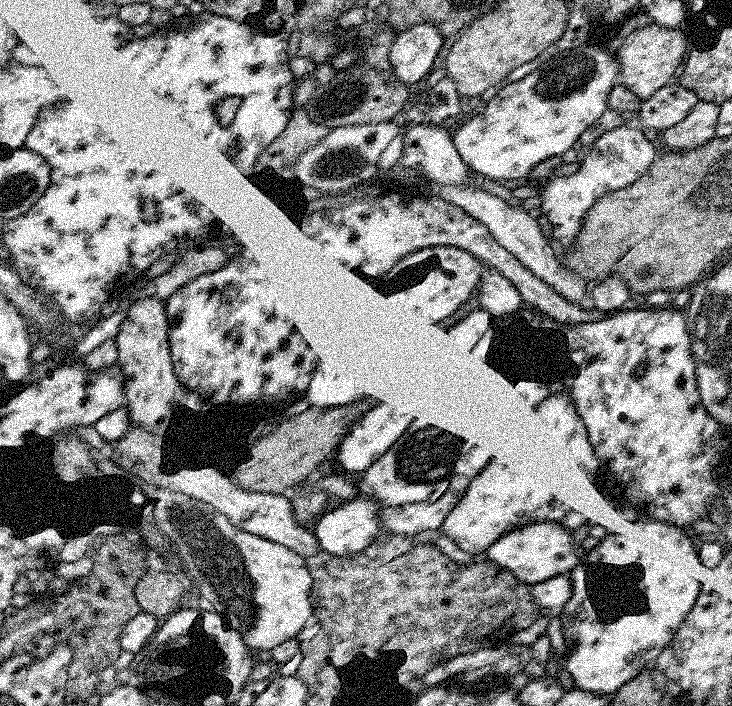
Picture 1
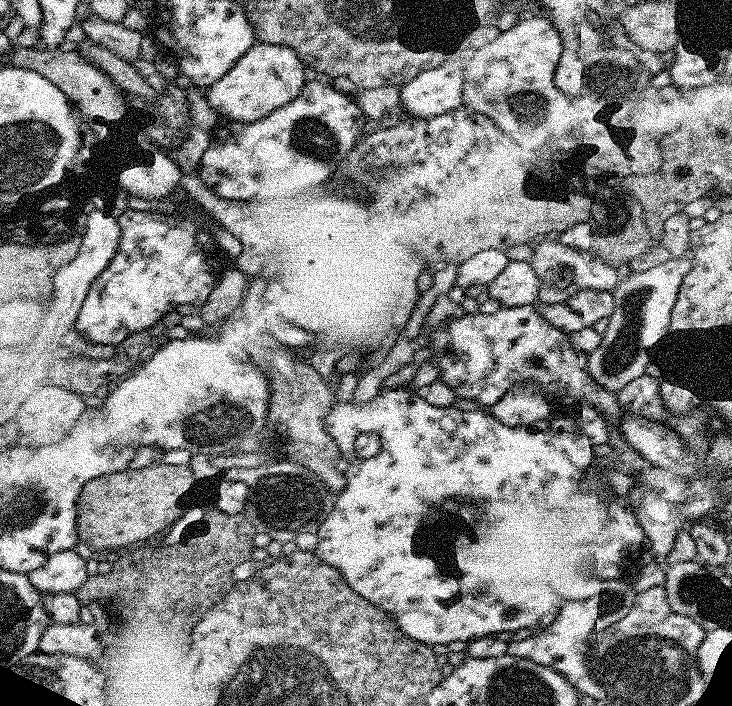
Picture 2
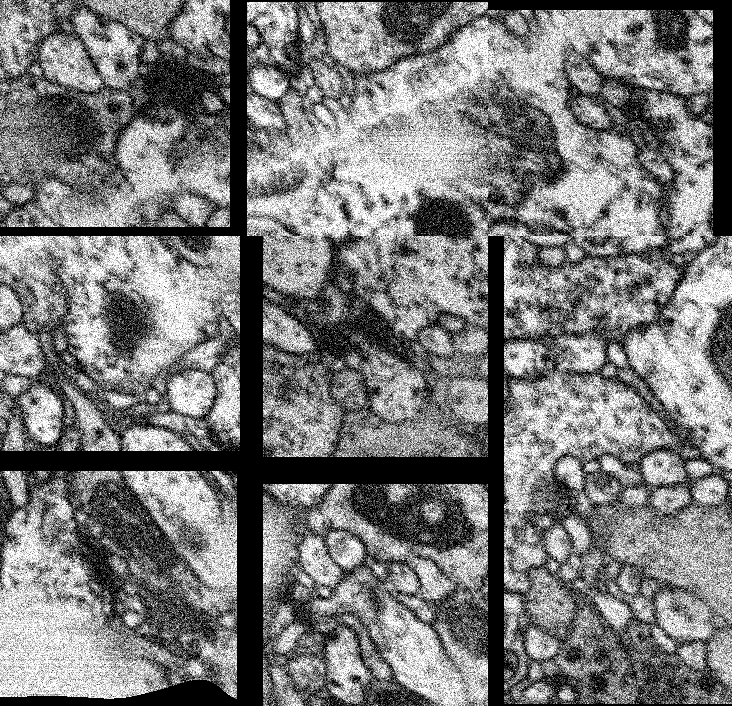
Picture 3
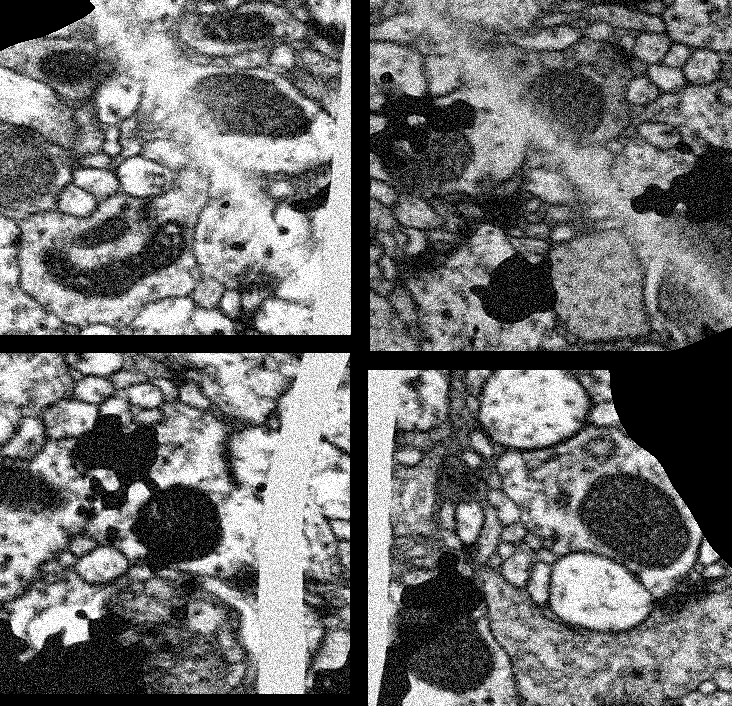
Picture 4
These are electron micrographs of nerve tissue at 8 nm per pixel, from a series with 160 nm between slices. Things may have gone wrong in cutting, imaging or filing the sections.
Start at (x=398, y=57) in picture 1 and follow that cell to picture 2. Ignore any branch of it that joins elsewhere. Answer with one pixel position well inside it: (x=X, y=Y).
(x=231, y=497)

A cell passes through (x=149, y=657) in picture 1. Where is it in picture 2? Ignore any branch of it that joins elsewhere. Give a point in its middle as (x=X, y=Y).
(x=604, y=81)

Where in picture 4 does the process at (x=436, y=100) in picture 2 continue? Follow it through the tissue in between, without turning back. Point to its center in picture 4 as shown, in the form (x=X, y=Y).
(x=137, y=176)

